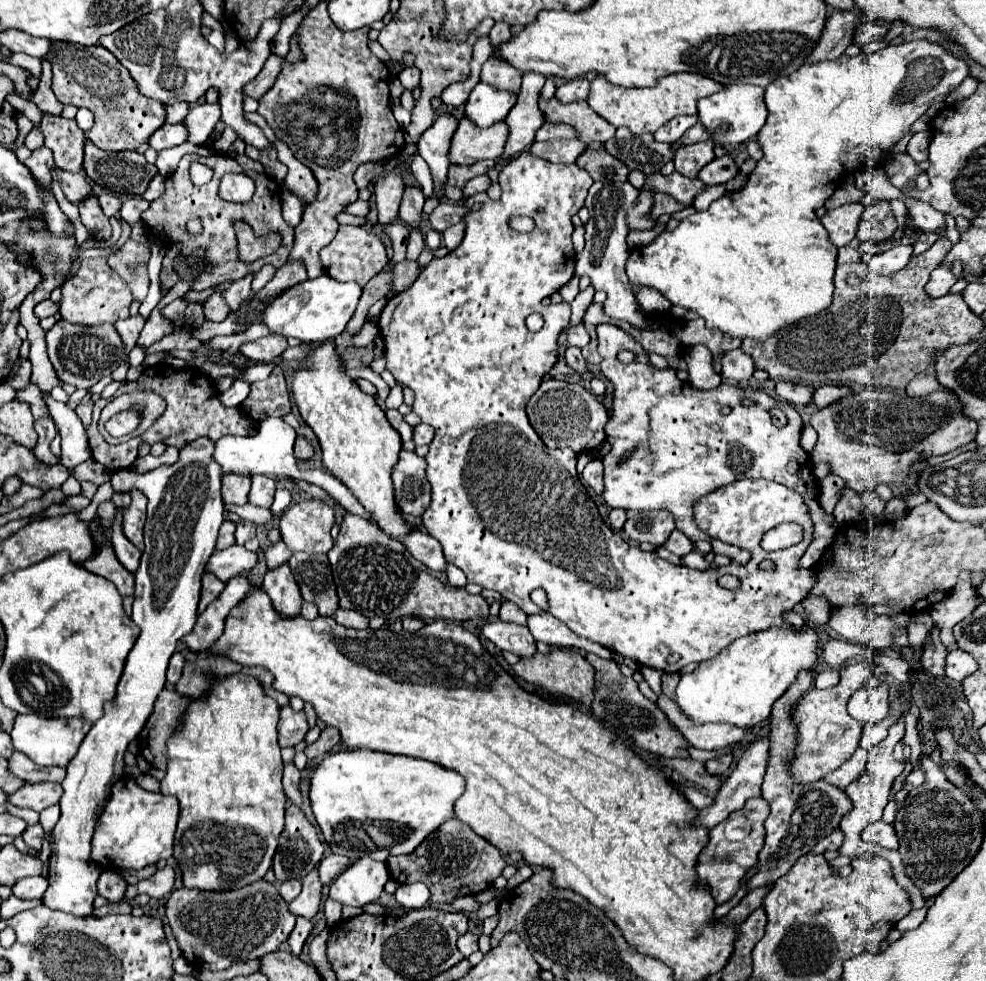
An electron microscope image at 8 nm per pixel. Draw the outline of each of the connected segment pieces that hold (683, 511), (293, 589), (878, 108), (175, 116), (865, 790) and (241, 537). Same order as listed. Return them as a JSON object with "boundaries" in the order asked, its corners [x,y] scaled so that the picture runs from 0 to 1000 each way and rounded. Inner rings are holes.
{"boundaries":[[[[611,329],[604,333],[604,339],[606,360],[611,364],[609,378],[623,392],[621,425],[615,431],[615,450],[621,458],[615,466],[611,466],[613,511],[619,517],[629,517],[635,521],[675,519],[684,525],[686,539],[698,545],[700,551],[716,549],[722,554],[724,564],[738,566],[746,574],[757,574],[761,570],[759,562],[720,549],[706,537],[702,531],[702,513],[720,503],[720,494],[738,494],[753,486],[781,488],[807,501],[819,515],[826,531],[826,549],[813,566],[811,578],[822,580],[828,576],[836,560],[844,554],[844,543],[848,543],[850,535],[846,527],[840,525],[830,513],[832,492],[822,484],[822,464],[811,456],[813,425],[807,417],[795,409],[779,405],[773,399],[759,399],[734,389],[728,392],[726,399],[710,399],[698,389],[690,388],[686,382],[688,376],[663,374],[657,364],[659,360],[633,335]],[[631,356],[641,356],[647,366],[639,372],[631,372],[625,366]],[[757,407],[765,409],[765,413],[755,413]],[[734,413],[742,415],[740,423],[732,423]],[[781,417],[795,419],[799,431],[795,435],[787,435],[783,431]]],[[[286,574],[284,578],[270,582],[266,598],[274,607],[278,621],[284,627],[298,629],[304,625],[306,609],[304,609],[304,600],[296,588],[296,582],[292,580],[292,574]]],[[[929,40],[929,42],[917,42],[915,46],[901,46],[901,48],[888,52],[884,56],[876,56],[876,54],[868,56],[868,58],[854,56],[848,62],[830,62],[828,66],[817,64],[809,72],[805,72],[797,78],[789,78],[787,83],[783,83],[777,89],[775,105],[779,109],[779,121],[777,121],[777,127],[767,138],[767,146],[775,154],[775,160],[769,164],[769,168],[760,178],[759,187],[755,189],[755,193],[732,199],[714,217],[704,217],[704,219],[696,221],[694,225],[690,225],[690,229],[684,235],[669,238],[659,250],[641,254],[641,258],[637,262],[637,268],[635,268],[635,280],[637,280],[639,288],[641,291],[657,291],[657,293],[667,295],[684,311],[696,313],[700,317],[706,317],[710,323],[714,323],[718,333],[726,333],[726,335],[738,339],[740,344],[751,344],[751,346],[761,344],[761,346],[771,348],[771,350],[775,350],[779,344],[783,344],[783,339],[787,339],[789,335],[805,331],[805,329],[809,329],[809,327],[813,327],[822,321],[828,321],[828,319],[840,315],[840,311],[844,309],[844,303],[846,303],[846,274],[848,274],[848,264],[850,264],[850,252],[846,252],[844,246],[840,246],[840,235],[832,227],[832,223],[828,219],[828,213],[836,211],[836,207],[850,193],[850,180],[856,180],[858,170],[870,170],[872,172],[874,166],[884,166],[884,164],[888,166],[888,170],[897,168],[899,162],[901,162],[903,152],[917,138],[923,136],[925,125],[929,121],[933,121],[943,107],[947,107],[949,103],[959,101],[963,97],[963,93],[968,93],[982,76],[984,76],[984,70],[982,70],[980,62],[972,60],[970,56],[966,56],[963,52],[959,52],[951,44],[943,44],[941,40]]],[[[189,103],[170,107],[170,109],[168,109],[168,113],[170,113],[170,125],[181,125],[181,123],[185,123],[185,121],[191,117],[191,111],[193,111],[193,105],[189,105]]],[[[911,731],[911,737],[909,737],[909,739],[903,739],[903,743],[901,743],[901,751],[899,751],[897,755],[892,755],[888,761],[882,764],[882,772],[880,772],[880,782],[878,782],[878,786],[876,786],[868,796],[864,796],[864,800],[860,800],[860,802],[856,804],[856,808],[858,808],[860,814],[864,817],[864,825],[862,825],[862,827],[854,833],[854,837],[852,837],[852,845],[854,845],[856,851],[858,851],[854,863],[850,865],[852,872],[858,872],[858,874],[862,874],[862,876],[868,876],[870,872],[876,872],[876,870],[880,870],[880,867],[886,865],[882,859],[878,859],[878,857],[872,853],[872,849],[874,849],[876,843],[880,843],[882,839],[895,835],[895,827],[897,827],[897,823],[901,821],[901,808],[903,808],[903,804],[905,804],[905,798],[907,798],[907,794],[917,786],[917,780],[909,778],[907,772],[905,772],[905,766],[907,766],[909,757],[915,753],[915,749],[917,749],[917,735]]],[[[243,533],[241,537],[239,537],[239,554],[241,556],[247,556],[252,549],[256,549],[258,547],[258,543],[260,543],[260,537],[258,537],[258,533]]]]}

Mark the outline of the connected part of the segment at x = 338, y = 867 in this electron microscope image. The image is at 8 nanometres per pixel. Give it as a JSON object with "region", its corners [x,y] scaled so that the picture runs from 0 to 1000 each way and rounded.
{"region":[[[333,870],[333,872],[325,878],[325,882],[323,882],[323,886],[325,886],[325,898],[327,898],[329,902],[337,900],[353,882],[355,882],[355,876],[353,876],[353,874]]]}

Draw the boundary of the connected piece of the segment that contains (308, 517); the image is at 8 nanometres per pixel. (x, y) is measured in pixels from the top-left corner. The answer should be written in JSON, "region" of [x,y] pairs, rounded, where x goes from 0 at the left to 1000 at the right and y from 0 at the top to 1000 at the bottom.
{"region":[[[312,509],[292,517],[284,527],[284,543],[296,562],[333,564],[339,556],[335,547],[339,519],[323,509]]]}

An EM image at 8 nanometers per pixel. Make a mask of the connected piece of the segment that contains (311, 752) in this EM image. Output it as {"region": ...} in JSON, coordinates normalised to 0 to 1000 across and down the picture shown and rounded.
{"region":[[[331,741],[329,745],[327,745],[327,749],[325,749],[325,753],[320,755],[320,757],[316,757],[316,759],[310,759],[310,764],[308,764],[308,768],[312,770],[312,774],[320,774],[320,772],[327,772],[327,770],[331,770],[341,757],[345,755],[345,747],[339,743],[339,741]]]}

